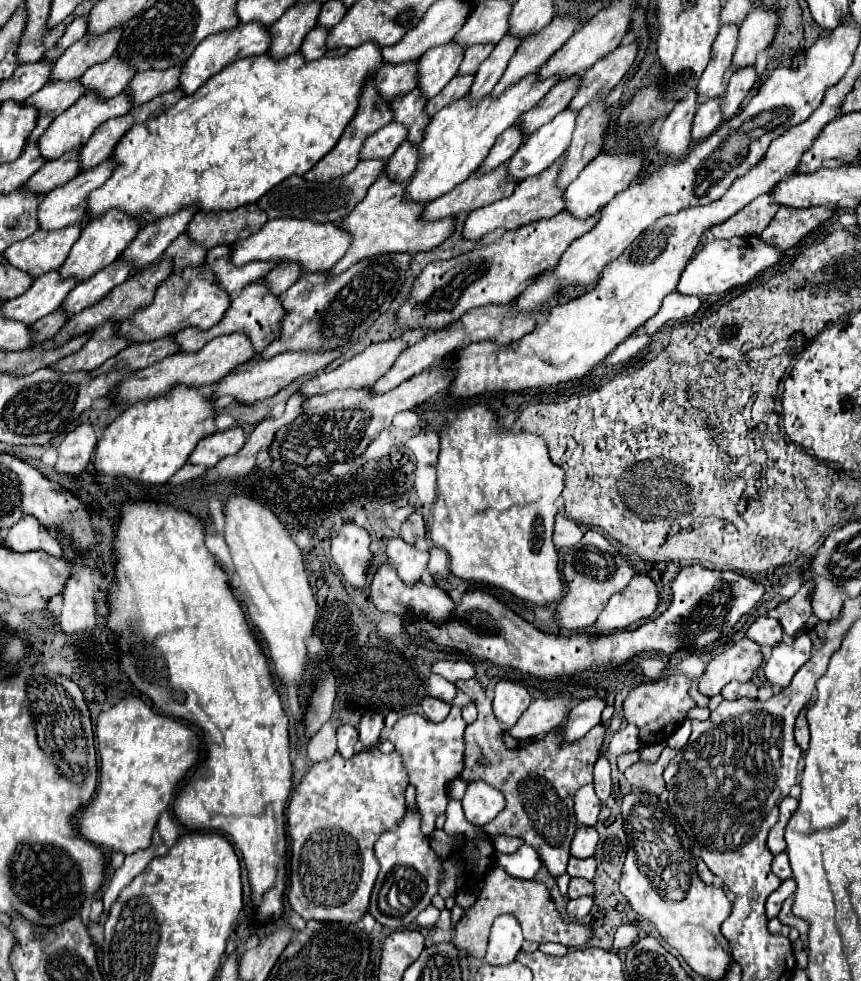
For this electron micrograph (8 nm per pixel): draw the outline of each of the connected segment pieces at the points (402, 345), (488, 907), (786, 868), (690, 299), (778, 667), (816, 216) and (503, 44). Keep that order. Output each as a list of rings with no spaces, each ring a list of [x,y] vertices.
[[[396,338],[396,340],[386,340],[386,342],[378,342],[378,344],[372,344],[368,346],[364,352],[356,354],[354,358],[342,362],[338,368],[330,370],[330,372],[320,372],[316,374],[312,380],[304,382],[300,392],[304,392],[306,396],[314,396],[314,394],[322,394],[322,392],[330,392],[330,390],[344,390],[344,388],[368,388],[368,386],[374,386],[376,380],[380,376],[384,376],[388,372],[388,368],[392,368],[394,360],[408,348],[408,344],[402,340],[402,338]]]
[[[494,868],[484,878],[484,888],[478,894],[476,904],[456,924],[454,938],[452,938],[454,946],[460,948],[460,950],[466,950],[468,954],[472,954],[476,958],[484,958],[486,948],[488,948],[488,934],[490,934],[490,928],[492,928],[492,922],[502,914],[514,914],[514,918],[520,920],[524,940],[538,942],[538,944],[558,942],[558,944],[564,944],[566,948],[578,948],[578,946],[584,946],[594,936],[592,926],[574,924],[574,922],[566,924],[562,920],[560,912],[556,910],[556,904],[552,902],[552,896],[550,896],[548,888],[542,882],[518,880],[518,878],[512,878],[506,870]]]
[[[780,852],[780,854],[776,854],[776,856],[774,856],[772,872],[774,872],[776,876],[780,876],[782,880],[786,880],[786,878],[790,878],[790,876],[792,876],[792,868],[790,868],[790,862],[788,862],[786,852]]]
[[[674,290],[664,298],[658,314],[652,316],[644,326],[638,328],[638,334],[654,334],[668,320],[680,320],[686,316],[692,316],[700,306],[702,306],[702,300],[698,296],[686,296]]]
[[[798,634],[792,644],[780,642],[772,648],[772,656],[764,662],[766,680],[772,686],[784,688],[790,684],[794,674],[808,662],[812,642],[806,634]]]
[[[826,206],[804,208],[804,210],[778,208],[776,216],[760,234],[760,238],[772,246],[778,244],[778,248],[786,250],[796,246],[806,234],[818,230],[818,226],[830,220],[834,214],[836,214],[836,208],[826,208]]]
[[[506,34],[492,50],[492,54],[484,60],[484,64],[478,68],[474,84],[470,88],[470,94],[474,98],[482,98],[486,94],[492,92],[494,84],[498,84],[498,80],[502,78],[502,72],[506,70],[506,64],[510,62],[510,56],[514,56],[514,52],[518,50],[522,40],[514,40],[514,36]]]

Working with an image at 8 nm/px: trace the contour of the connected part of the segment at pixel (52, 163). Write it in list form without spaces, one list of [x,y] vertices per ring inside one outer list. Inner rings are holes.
[[[78,150],[74,152],[66,152],[64,156],[60,156],[58,160],[48,160],[28,182],[26,188],[30,192],[38,192],[38,194],[48,194],[50,190],[66,184],[68,180],[72,180],[78,172]]]

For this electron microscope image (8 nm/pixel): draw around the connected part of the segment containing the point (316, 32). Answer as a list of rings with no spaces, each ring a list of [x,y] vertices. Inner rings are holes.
[[[316,26],[304,40],[300,52],[304,54],[306,60],[316,60],[322,58],[326,52],[326,36],[328,36],[328,28],[324,26]]]

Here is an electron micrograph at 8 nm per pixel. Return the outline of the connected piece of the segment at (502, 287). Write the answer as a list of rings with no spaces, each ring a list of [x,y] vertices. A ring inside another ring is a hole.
[[[562,210],[552,218],[542,218],[534,224],[510,230],[490,246],[482,246],[474,252],[444,262],[428,264],[416,280],[410,300],[400,306],[398,322],[406,328],[424,326],[430,332],[452,324],[472,308],[486,304],[508,304],[514,300],[514,296],[518,296],[518,292],[524,292],[530,282],[538,278],[538,274],[546,272],[546,268],[554,268],[572,240],[588,232],[596,222],[598,216],[576,220],[570,216],[570,212]]]

